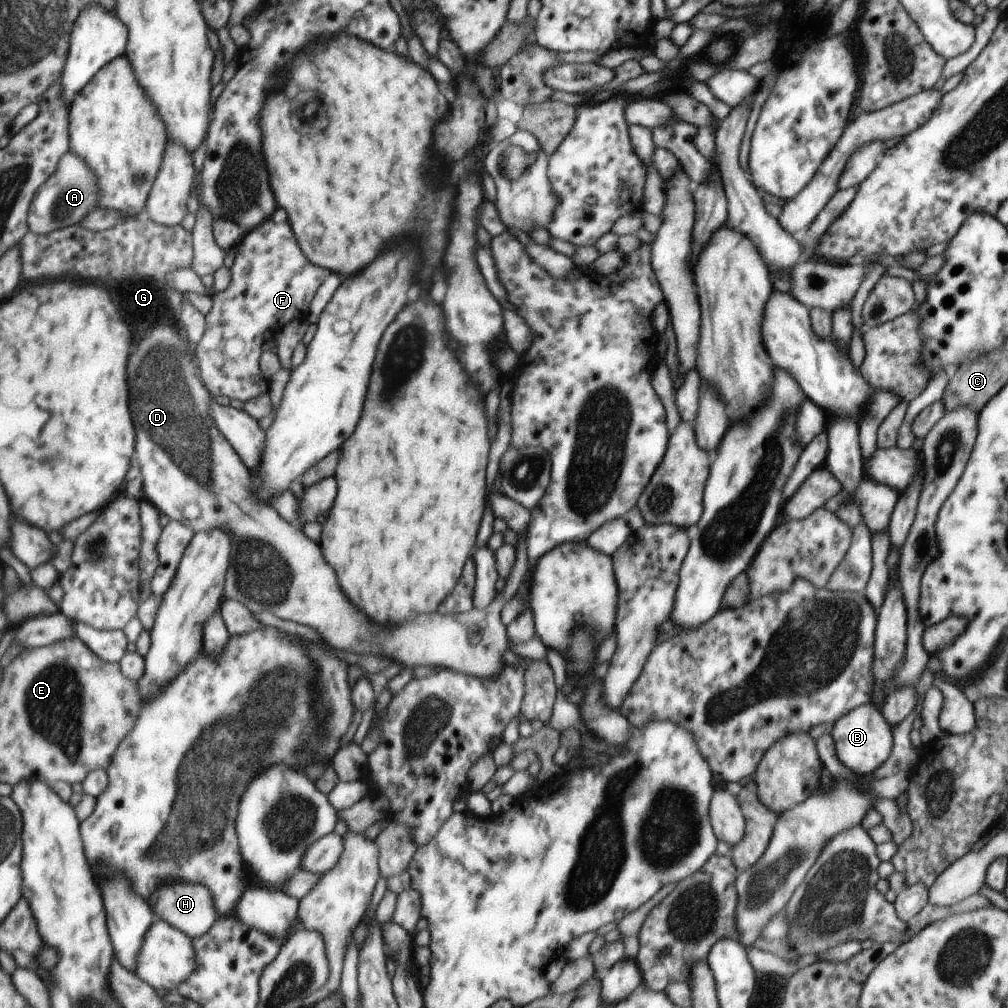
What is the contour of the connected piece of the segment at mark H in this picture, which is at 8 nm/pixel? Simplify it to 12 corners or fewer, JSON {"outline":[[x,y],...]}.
{"outline":[[173,882],[151,896],[155,917],[193,940],[218,920],[203,884]]}

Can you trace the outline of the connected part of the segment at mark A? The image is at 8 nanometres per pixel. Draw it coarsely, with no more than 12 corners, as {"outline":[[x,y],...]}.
{"outline":[[75,151],[34,196],[30,230],[49,235],[99,208],[96,172]]}

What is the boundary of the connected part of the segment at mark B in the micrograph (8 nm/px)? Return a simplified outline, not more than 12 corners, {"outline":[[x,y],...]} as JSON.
{"outline":[[867,703],[832,724],[837,760],[871,776],[889,756],[891,727]]}

